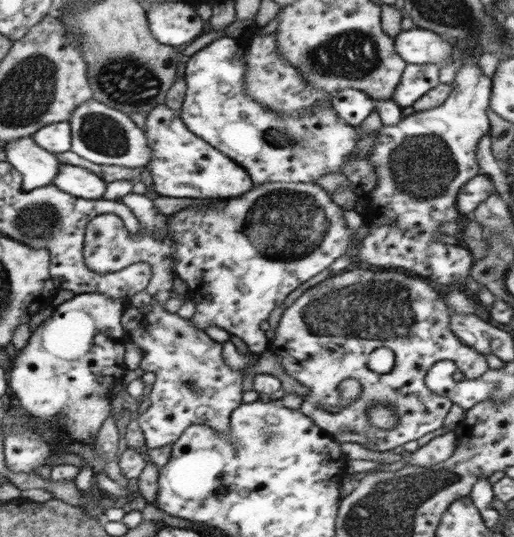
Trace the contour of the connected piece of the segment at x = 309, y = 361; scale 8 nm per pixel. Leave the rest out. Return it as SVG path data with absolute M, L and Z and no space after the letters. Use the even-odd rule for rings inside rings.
M355 269L345 275L341 273L308 288L291 307L285 309L275 337L268 343L267 349L275 355L289 377L297 379L301 385L311 390L300 409L327 435L333 437L337 443L357 443L371 451L391 451L409 441L418 441L424 435L443 427L453 403L447 396L437 395L426 386L426 375L432 367L449 367L450 370L463 373L467 379L479 378L489 371L486 357L463 344L451 332L451 311L443 298L438 288L425 278L405 277L405 274L393 271L371 273L363 269ZM379 347L388 347L395 354L395 365L385 375L373 373L367 367L371 351ZM347 378L357 379L361 383L361 395L336 413L318 408L322 405L339 405L338 387ZM374 401L388 401L394 405L400 421L395 429L371 427L368 407L372 407Z

